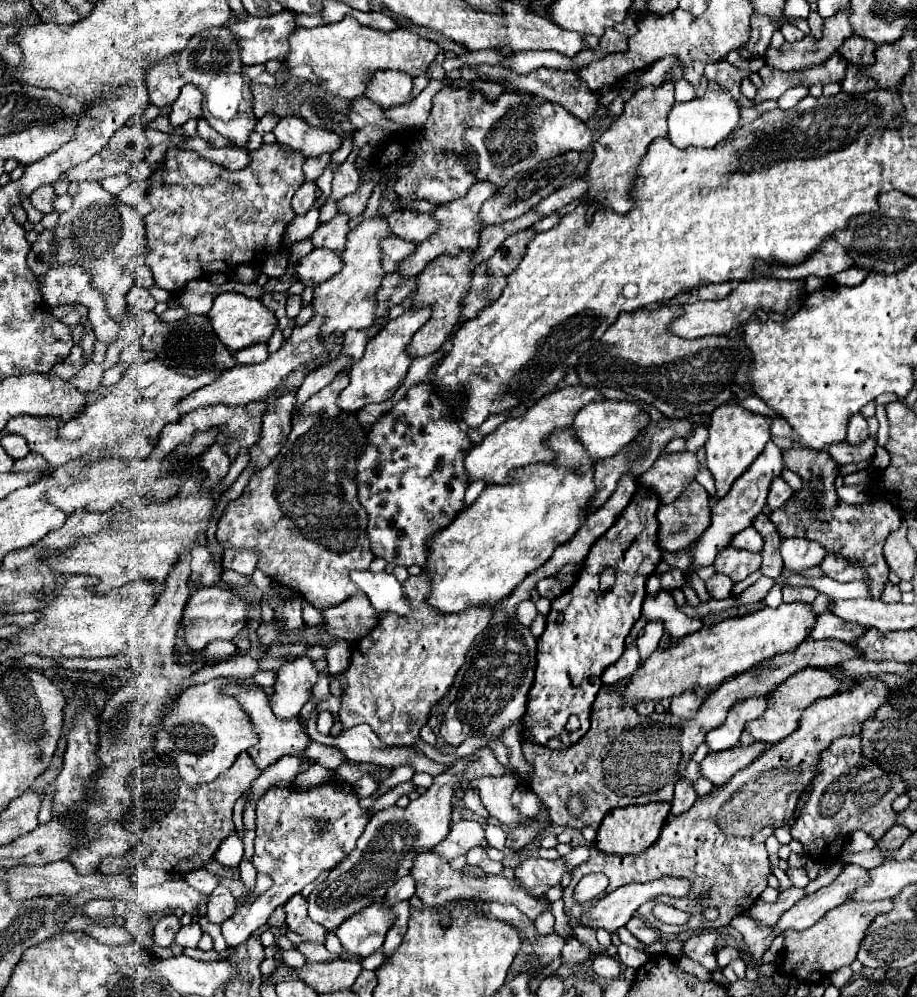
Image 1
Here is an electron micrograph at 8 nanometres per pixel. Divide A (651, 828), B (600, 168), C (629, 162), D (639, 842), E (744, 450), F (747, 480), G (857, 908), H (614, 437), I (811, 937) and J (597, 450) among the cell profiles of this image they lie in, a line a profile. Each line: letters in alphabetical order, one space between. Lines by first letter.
A D
B C
E
F
G I
H J

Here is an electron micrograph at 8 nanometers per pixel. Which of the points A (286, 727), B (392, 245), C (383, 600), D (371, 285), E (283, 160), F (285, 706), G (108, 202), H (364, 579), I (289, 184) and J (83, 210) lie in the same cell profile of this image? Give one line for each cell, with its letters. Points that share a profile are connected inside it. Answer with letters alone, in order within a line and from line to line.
A
B
C H
D
E I
F
G J

